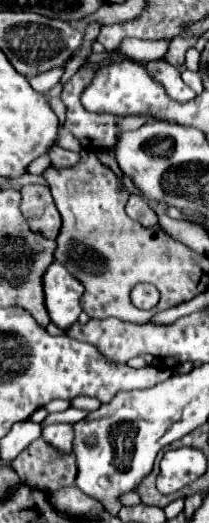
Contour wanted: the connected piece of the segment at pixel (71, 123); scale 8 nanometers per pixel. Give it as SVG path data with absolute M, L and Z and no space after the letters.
M97 66L79 68L77 74L63 86L61 100L67 106L67 120L63 126L77 136L85 148L115 148L119 134L127 132L125 120L117 120L117 116L109 114L85 112L79 102L79 94L85 84L89 84L95 70Z

